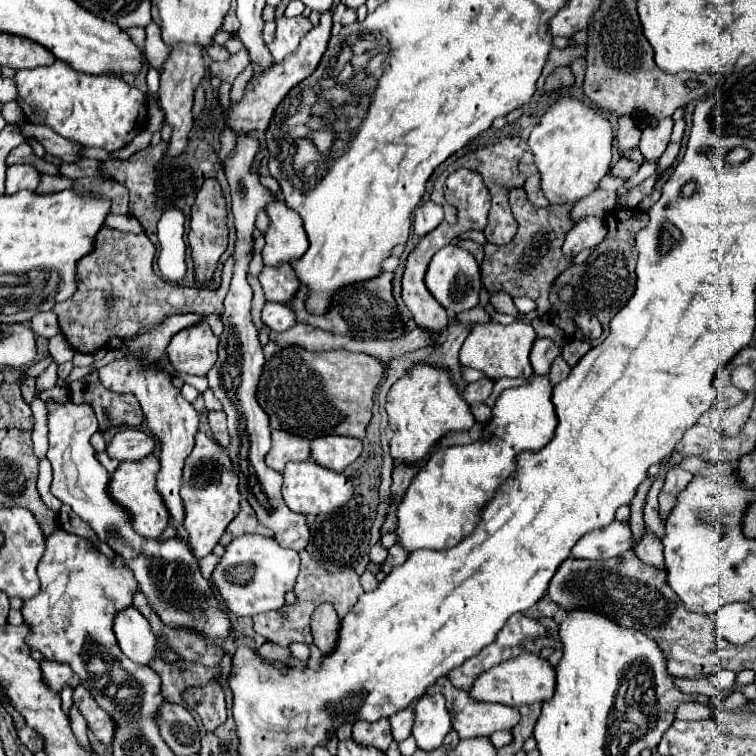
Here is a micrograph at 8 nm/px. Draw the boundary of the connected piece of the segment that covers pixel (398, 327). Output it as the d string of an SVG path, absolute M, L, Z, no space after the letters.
M382 272L372 280L354 282L348 284L332 294L330 308L324 314L310 314L306 310L308 300L308 286L300 286L296 298L290 302L290 308L296 312L298 322L320 326L322 330L332 330L332 334L348 334L348 338L360 338L360 340L394 340L404 332L402 318L398 314L396 302L392 298L392 272Z

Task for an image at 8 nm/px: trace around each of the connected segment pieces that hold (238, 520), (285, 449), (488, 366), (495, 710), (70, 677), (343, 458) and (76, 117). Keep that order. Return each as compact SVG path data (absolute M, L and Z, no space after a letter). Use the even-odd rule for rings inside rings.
M242 500L242 504L240 504L240 514L230 522L226 534L220 538L220 544L222 544L222 546L228 546L234 538L238 538L238 536L242 536L242 534L248 534L248 532L250 532L250 534L272 536L272 530L268 530L266 526L262 526L262 524L258 522L252 506L250 506L246 500Z
M284 430L272 432L272 448L266 456L266 464L278 472L284 472L288 462L300 462L310 458L310 442Z
M526 322L476 324L470 336L462 344L460 362L468 368L484 372L488 378L504 378L504 376L506 378L528 378L534 374L530 366L530 350L534 346L534 340L536 340L536 332Z
M438 678L426 694L442 692L446 696L446 706L452 716L454 730L458 736L474 738L474 736L490 736L496 730L512 730L520 722L520 712L512 706L504 704L490 704L490 702L476 702L470 698L468 692L454 688L448 678Z
M44 660L44 662L40 662L40 666L42 666L42 674L44 674L46 684L48 684L52 690L56 690L56 692L60 692L64 684L68 684L68 686L72 686L72 688L76 688L76 686L80 684L80 678L76 678L74 670L72 670L68 664Z
M320 436L312 440L312 458L334 472L344 472L362 454L362 440L346 436Z
M56 60L52 66L38 66L32 70L18 70L16 76L16 86L18 86L18 96L16 102L24 112L24 118L32 124L46 124L50 126L56 134L76 140L82 146L98 146L108 152L124 148L136 134L146 130L146 96L126 84L122 78L116 78L116 74L80 74L78 70L72 70L66 62Z

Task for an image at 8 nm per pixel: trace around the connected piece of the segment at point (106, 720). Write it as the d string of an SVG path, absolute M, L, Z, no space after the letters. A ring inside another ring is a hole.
M78 686L74 690L74 702L80 706L80 712L84 714L88 728L94 732L94 736L104 742L110 744L112 742L112 734L116 734L116 720L112 718L112 714L108 714L104 708L96 706L96 700L90 696L90 692L84 686Z

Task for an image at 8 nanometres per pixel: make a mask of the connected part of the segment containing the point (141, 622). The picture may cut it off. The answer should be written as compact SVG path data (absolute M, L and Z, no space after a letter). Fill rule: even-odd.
M128 606L120 614L116 614L114 634L118 638L122 652L130 660L138 664L148 664L150 658L156 656L156 650L154 650L156 638L150 630L150 624L134 606Z

